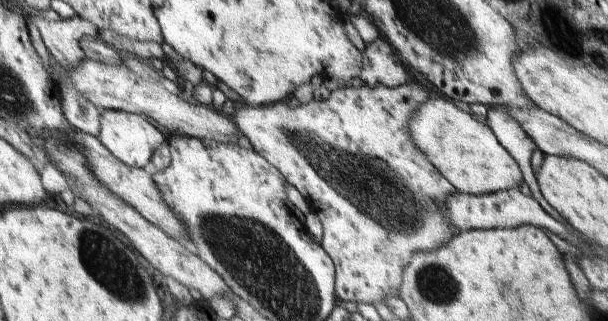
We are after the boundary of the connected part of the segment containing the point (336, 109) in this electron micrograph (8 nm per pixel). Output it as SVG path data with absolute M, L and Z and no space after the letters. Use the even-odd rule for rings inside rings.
M416 82L396 88L386 88L384 84L374 88L344 86L330 92L326 100L312 100L310 104L288 106L288 100L270 106L236 104L230 116L238 130L252 142L254 150L290 182L290 188L296 188L306 198L310 212L322 222L324 234L320 246L332 260L334 292L340 302L370 304L382 302L386 296L396 296L402 268L410 258L416 252L430 252L444 246L458 232L450 230L450 224L434 206L434 202L440 204L454 194L456 188L412 144L406 128L408 114L426 100L428 94Z

